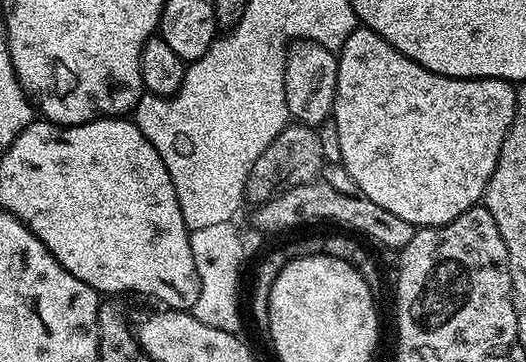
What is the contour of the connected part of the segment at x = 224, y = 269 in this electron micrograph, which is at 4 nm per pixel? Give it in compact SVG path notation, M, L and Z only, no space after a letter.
M234 221L215 223L212 227L200 227L189 234L192 259L200 279L200 299L192 310L196 319L208 327L232 334L239 332L242 313L238 310L238 276L242 273L242 237Z

